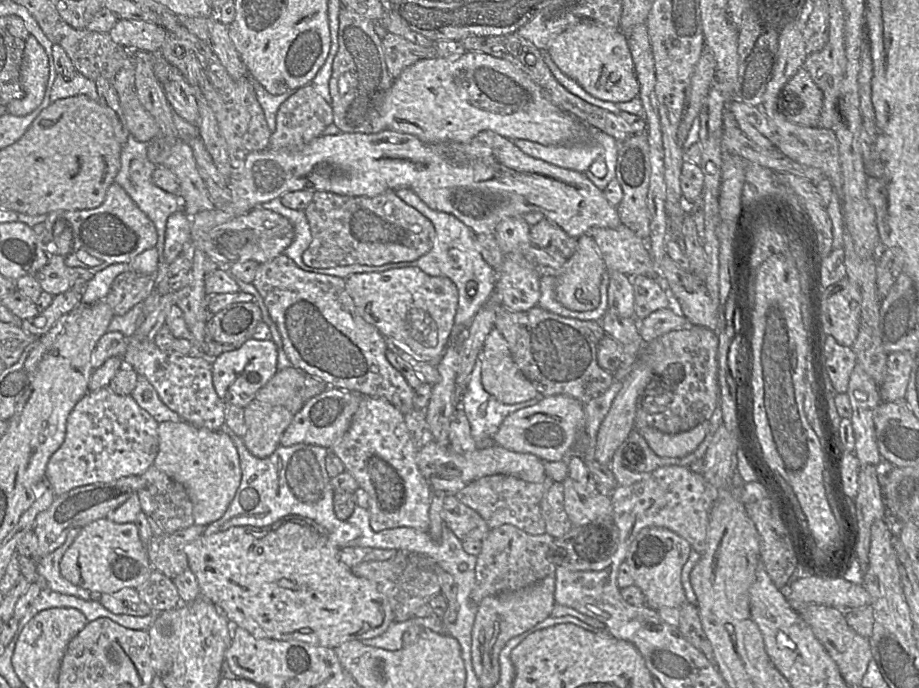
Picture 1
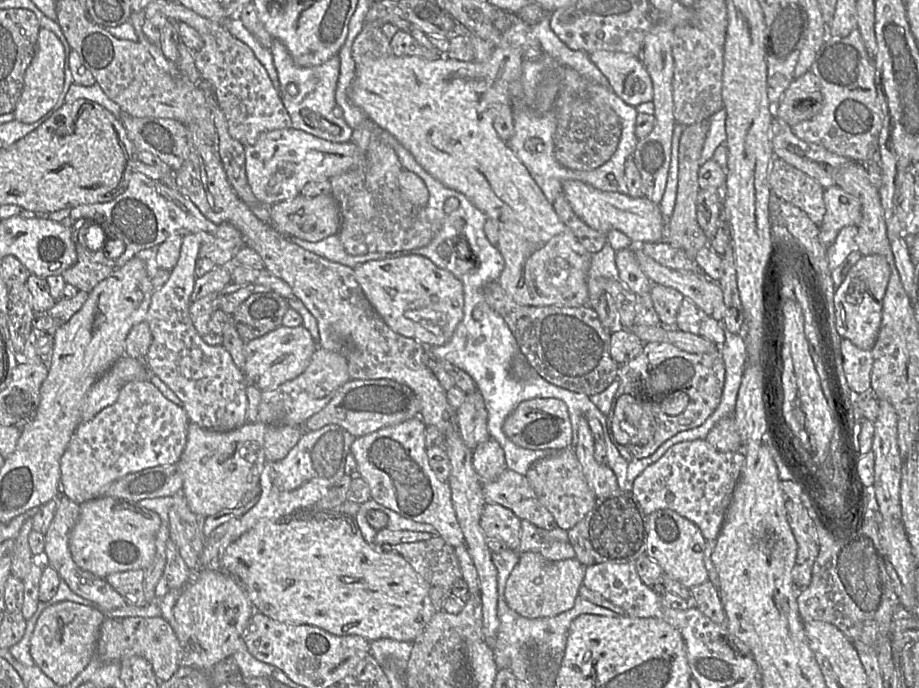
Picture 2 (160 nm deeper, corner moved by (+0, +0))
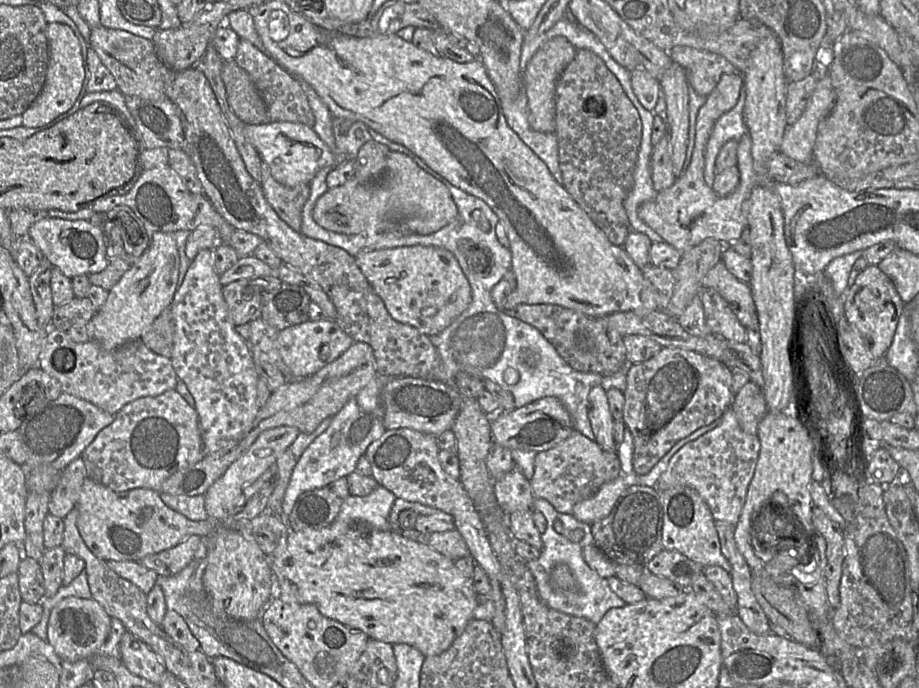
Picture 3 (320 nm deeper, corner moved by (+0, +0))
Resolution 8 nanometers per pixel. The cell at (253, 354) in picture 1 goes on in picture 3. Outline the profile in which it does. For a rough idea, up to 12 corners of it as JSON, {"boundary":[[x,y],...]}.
{"boundary":[[334,320],[279,332],[290,379],[316,374],[354,340]]}

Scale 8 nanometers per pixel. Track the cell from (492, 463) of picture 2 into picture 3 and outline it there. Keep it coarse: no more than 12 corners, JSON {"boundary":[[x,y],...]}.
{"boundary":[[515,466],[494,482],[505,515],[530,510],[530,482]]}

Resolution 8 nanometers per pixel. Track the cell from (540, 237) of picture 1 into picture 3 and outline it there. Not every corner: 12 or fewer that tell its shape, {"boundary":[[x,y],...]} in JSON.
{"boundary":[[603,60],[556,82],[562,185],[622,246],[639,113]]}

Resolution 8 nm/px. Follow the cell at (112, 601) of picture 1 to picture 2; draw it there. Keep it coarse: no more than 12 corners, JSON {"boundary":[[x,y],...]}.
{"boundary":[[145,570],[115,572],[105,579],[129,607],[146,605]]}

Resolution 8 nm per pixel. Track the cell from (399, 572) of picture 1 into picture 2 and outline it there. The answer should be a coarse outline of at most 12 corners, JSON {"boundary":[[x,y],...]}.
{"boundary":[[440,536],[382,545],[429,584],[437,609],[461,579],[454,547]]}

